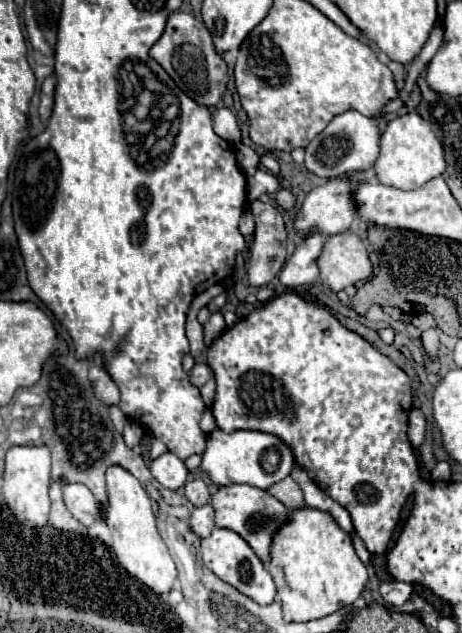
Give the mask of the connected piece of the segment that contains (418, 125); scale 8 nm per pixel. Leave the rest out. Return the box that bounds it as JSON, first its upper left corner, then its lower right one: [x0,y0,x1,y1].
[375,113,445,189]

